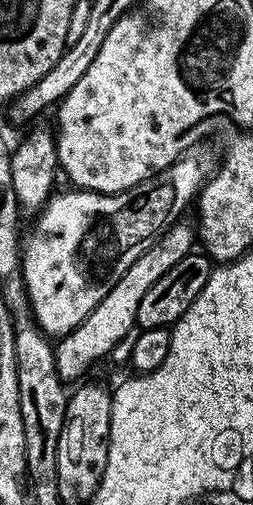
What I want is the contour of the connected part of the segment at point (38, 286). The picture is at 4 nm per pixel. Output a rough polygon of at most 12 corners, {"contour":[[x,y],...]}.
{"contour":[[181,155],[64,189],[22,239],[31,314],[69,335],[206,182]]}

